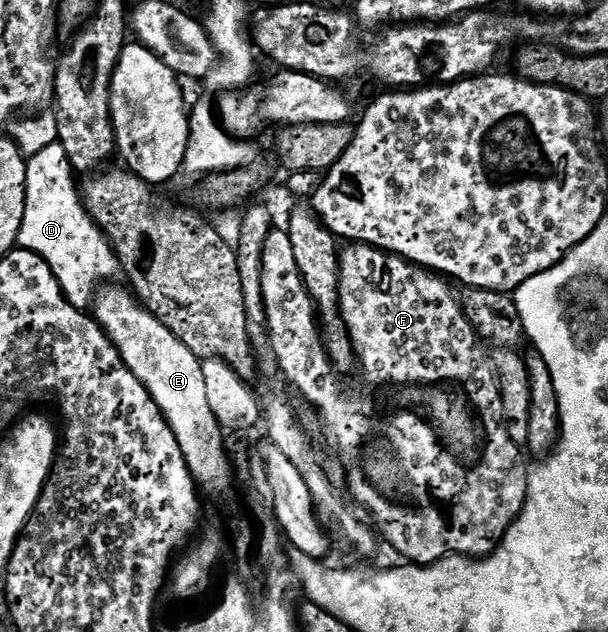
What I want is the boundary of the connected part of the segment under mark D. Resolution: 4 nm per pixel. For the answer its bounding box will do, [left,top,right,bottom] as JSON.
[18,142,120,309]

